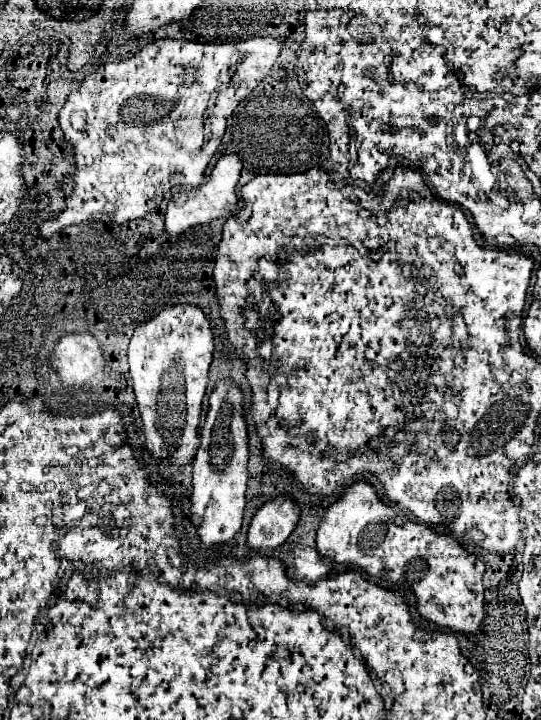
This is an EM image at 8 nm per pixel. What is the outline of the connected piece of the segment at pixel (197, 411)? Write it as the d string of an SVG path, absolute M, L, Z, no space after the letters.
M187 303L163 309L135 329L127 357L147 453L173 467L187 467L199 449L201 403L213 357L213 333L205 313Z

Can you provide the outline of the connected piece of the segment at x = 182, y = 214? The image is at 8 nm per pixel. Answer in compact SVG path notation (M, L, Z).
M223 155L217 161L217 165L213 167L209 181L205 181L203 185L193 187L193 189L183 189L183 191L173 193L173 197L169 199L169 205L165 209L165 231L169 235L179 235L179 233L187 231L189 227L203 225L203 223L209 223L209 221L219 219L219 217L229 217L237 205L235 185L239 181L241 167L243 165L241 165L237 155Z

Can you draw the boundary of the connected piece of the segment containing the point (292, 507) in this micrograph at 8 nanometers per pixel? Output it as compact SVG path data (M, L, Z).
M277 497L265 503L253 517L247 545L251 551L267 551L281 547L299 521L299 507L285 497Z

